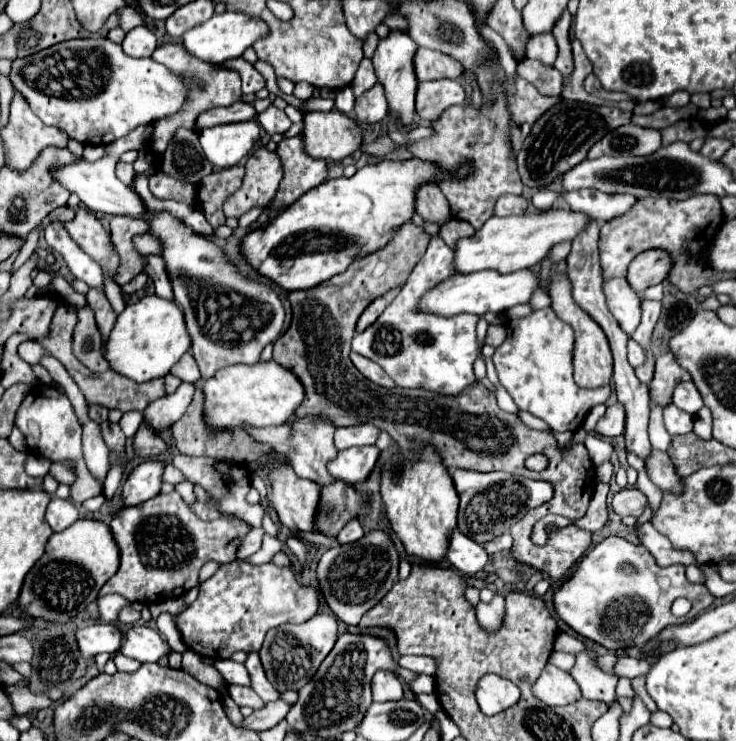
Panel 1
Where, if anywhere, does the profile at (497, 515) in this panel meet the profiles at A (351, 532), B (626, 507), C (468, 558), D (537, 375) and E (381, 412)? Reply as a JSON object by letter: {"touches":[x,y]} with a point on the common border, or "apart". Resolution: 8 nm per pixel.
{"A":"apart","B":"apart","C":{"touches":[468,536]},"D":"apart","E":{"touches":[514,475]}}

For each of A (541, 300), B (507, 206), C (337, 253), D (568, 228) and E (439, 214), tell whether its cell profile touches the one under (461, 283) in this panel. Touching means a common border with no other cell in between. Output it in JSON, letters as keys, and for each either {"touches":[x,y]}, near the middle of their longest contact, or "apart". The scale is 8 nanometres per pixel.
{"A":{"touches":[533,292]},"B":"apart","C":"apart","D":{"touches":[495,270]},"E":"apart"}

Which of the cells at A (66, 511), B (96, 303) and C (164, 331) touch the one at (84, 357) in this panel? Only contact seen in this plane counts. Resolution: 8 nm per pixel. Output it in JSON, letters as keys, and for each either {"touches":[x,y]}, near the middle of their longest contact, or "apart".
{"A":"apart","B":{"touches":[96,321]},"C":{"touches":[103,355]}}

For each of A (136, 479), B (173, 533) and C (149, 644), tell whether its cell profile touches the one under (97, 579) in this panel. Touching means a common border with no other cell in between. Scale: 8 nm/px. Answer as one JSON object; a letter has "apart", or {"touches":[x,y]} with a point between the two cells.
{"A":"apart","B":{"touches":[118,557]},"C":"apart"}

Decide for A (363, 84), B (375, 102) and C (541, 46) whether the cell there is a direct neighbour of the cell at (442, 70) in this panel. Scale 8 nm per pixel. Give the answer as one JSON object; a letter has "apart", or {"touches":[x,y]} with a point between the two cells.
{"A":"apart","B":"apart","C":"apart"}

